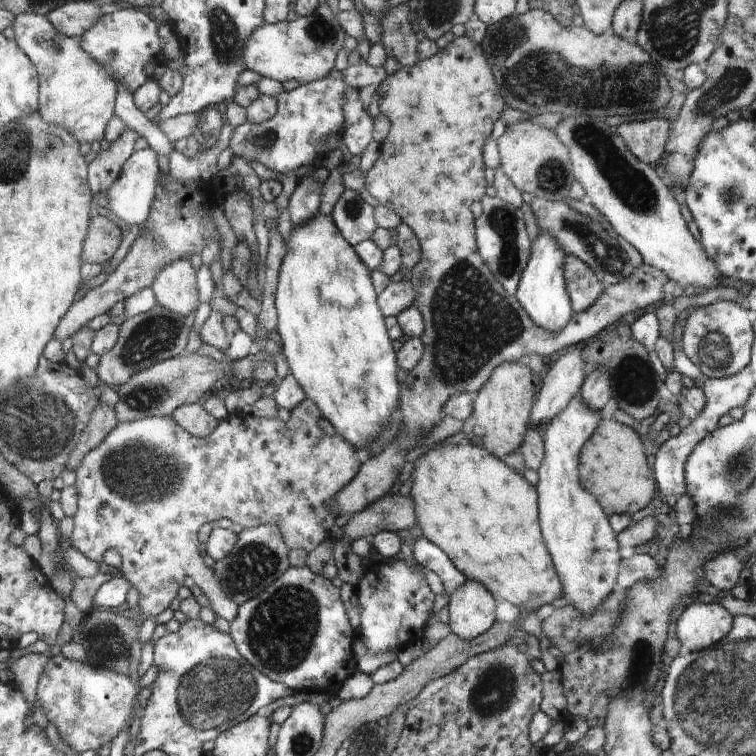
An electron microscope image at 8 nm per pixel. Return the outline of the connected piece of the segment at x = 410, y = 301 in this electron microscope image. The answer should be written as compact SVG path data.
M408 278L399 282L391 281L377 296L377 302L386 318L397 317L400 312L414 305L414 300L416 300L414 286Z

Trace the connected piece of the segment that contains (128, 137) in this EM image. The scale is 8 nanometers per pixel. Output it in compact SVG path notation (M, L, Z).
M124 131L110 143L108 150L100 150L98 156L90 162L89 187L93 189L95 207L95 196L106 192L114 184L122 165L132 156L138 138L138 132Z

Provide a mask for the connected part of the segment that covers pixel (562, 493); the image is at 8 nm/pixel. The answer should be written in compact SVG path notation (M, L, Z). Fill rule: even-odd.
M580 393L574 396L568 406L541 429L544 460L537 472L535 488L540 505L542 536L565 588L564 596L576 612L590 616L612 593L622 562L609 517L597 497L581 484L581 448L592 438L603 419L600 412L590 410L580 396Z

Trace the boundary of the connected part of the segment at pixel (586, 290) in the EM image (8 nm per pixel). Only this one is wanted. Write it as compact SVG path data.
M566 255L565 278L574 312L584 312L605 292L605 285L592 268L578 256Z

